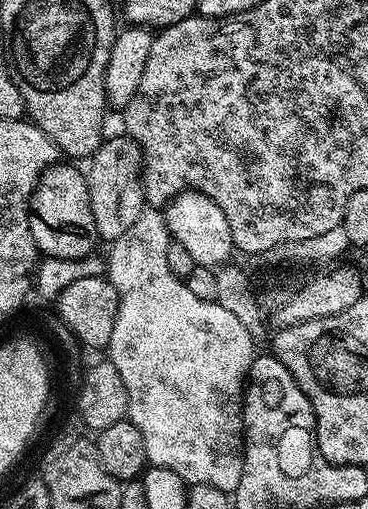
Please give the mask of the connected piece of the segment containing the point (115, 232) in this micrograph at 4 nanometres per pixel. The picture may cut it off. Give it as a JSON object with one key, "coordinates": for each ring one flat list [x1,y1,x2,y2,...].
{"coordinates":[[120,133,112,137,104,138,104,141,89,160,89,166,85,174,89,185,89,197,93,209,93,221,95,233,100,240,114,241,137,221,145,209,143,198,143,154,130,135]]}

